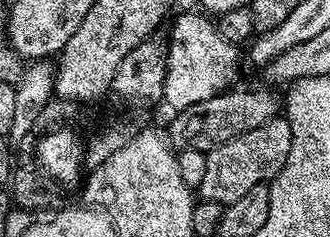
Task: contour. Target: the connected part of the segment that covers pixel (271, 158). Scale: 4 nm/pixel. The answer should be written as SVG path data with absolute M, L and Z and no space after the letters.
M284 118L264 122L264 126L256 126L256 130L248 130L248 134L240 134L240 138L232 138L232 142L224 142L206 153L204 182L196 189L197 195L224 206L236 202L248 194L252 186L267 183L280 174L288 150L292 150L292 130L288 122Z

